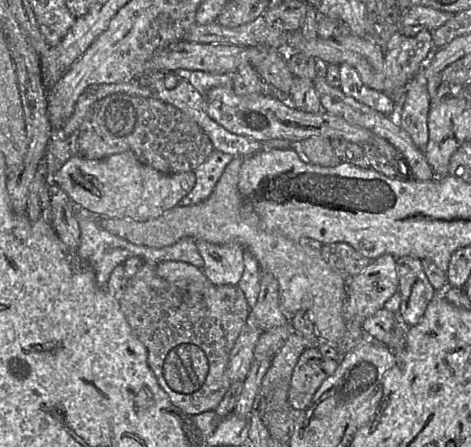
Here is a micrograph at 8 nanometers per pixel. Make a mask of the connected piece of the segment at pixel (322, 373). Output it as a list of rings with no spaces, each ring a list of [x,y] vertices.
[[[315,347],[300,354],[288,380],[288,398],[292,407],[306,409],[323,381],[331,376],[339,360],[324,357]]]

